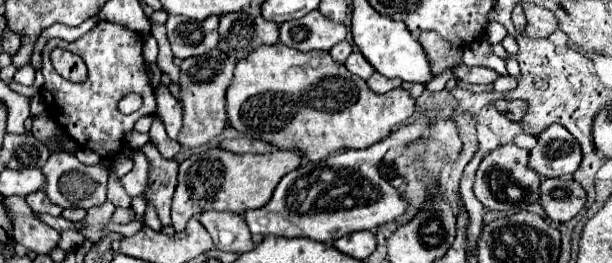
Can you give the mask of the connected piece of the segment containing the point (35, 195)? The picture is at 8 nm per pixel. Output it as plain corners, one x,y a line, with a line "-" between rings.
42,190
28,194
28,196
26,196
26,202
28,202
28,206
30,206
34,212
46,212
46,214
52,214
52,216
60,216
60,212
62,212
62,208
56,206
56,204
52,204

